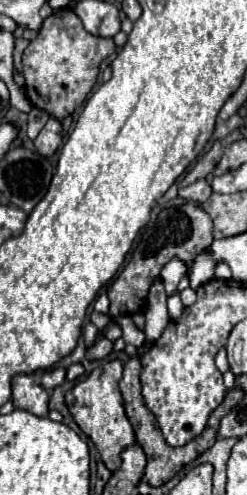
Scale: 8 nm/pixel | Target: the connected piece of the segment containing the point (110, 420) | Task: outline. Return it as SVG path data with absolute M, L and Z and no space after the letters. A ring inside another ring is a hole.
M114 359L114 361L108 361L100 367L96 367L84 381L74 385L66 395L66 405L68 405L74 421L92 439L92 443L100 451L102 461L106 463L106 467L110 471L120 467L122 449L136 443L134 429L132 429L126 413L124 413L122 395L120 395L120 389L118 389L120 377L122 377L122 361Z

